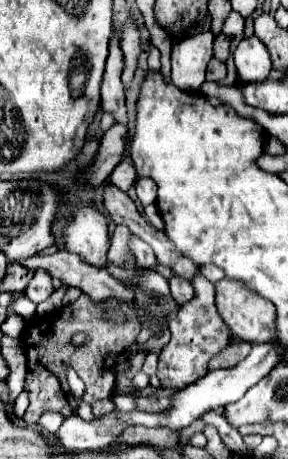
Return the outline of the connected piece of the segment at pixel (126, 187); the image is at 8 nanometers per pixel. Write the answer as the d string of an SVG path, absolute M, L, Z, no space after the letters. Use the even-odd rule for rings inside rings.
M126 136L126 144L124 144L126 148L124 148L124 156L122 156L122 160L118 162L118 166L112 170L112 174L110 174L110 182L112 184L116 184L122 192L130 192L130 188L134 186L134 182L136 182L136 172L134 172L134 164L132 164L132 160L128 158L128 146L130 146L130 136Z

